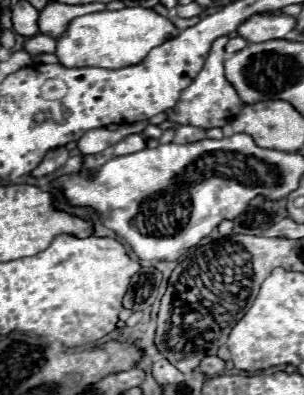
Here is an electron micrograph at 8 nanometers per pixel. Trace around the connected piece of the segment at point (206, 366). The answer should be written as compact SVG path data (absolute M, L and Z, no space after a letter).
M207 356L207 358L203 358L199 370L205 376L217 376L217 374L221 374L225 370L225 362L219 356Z

